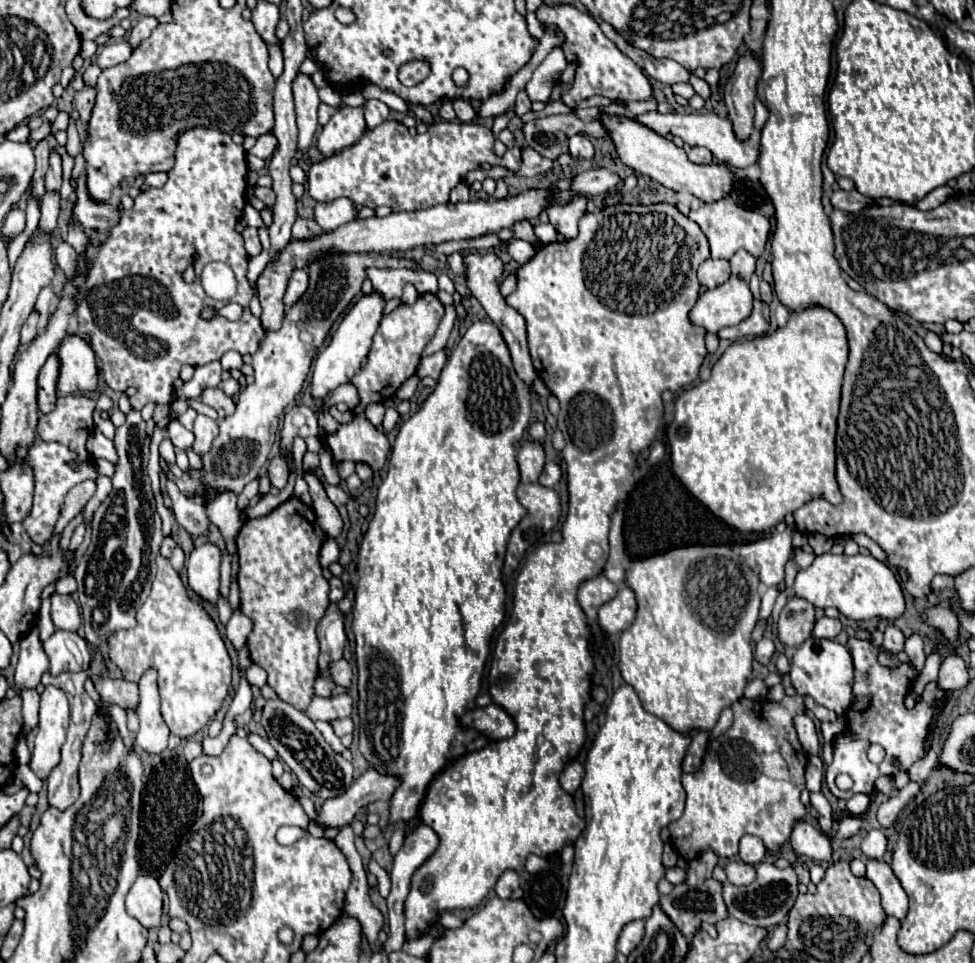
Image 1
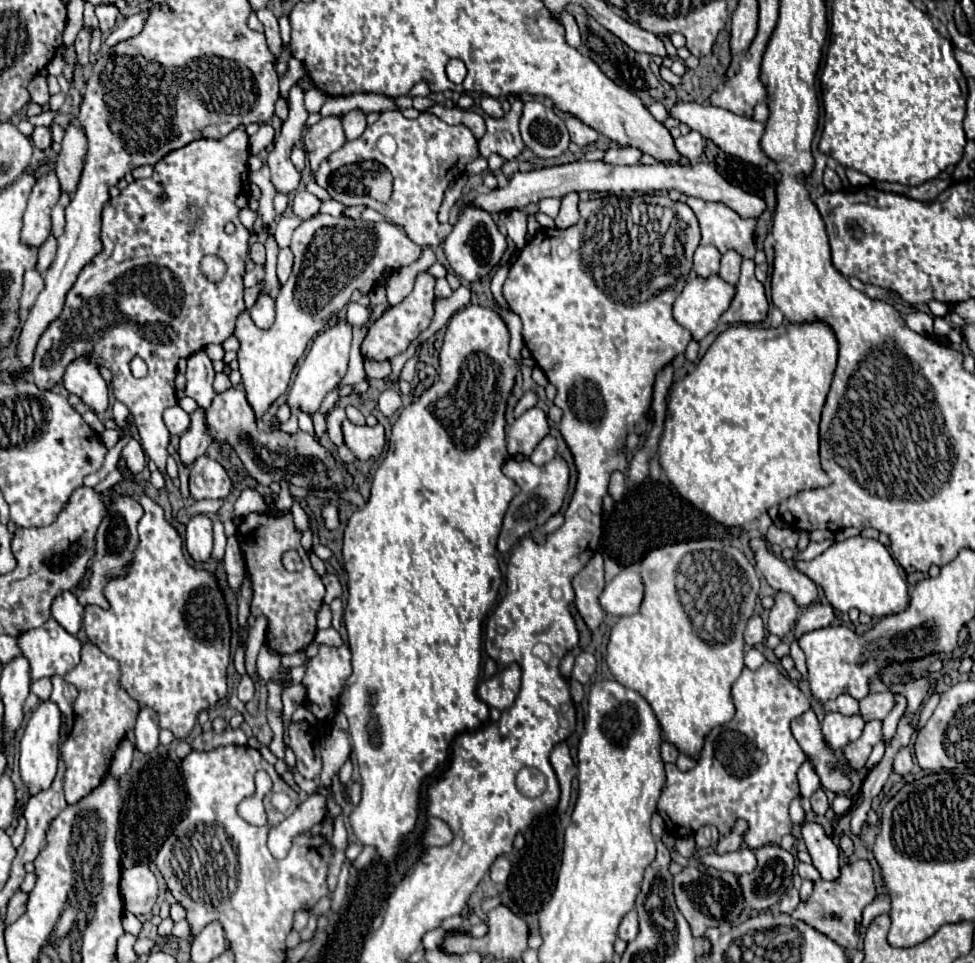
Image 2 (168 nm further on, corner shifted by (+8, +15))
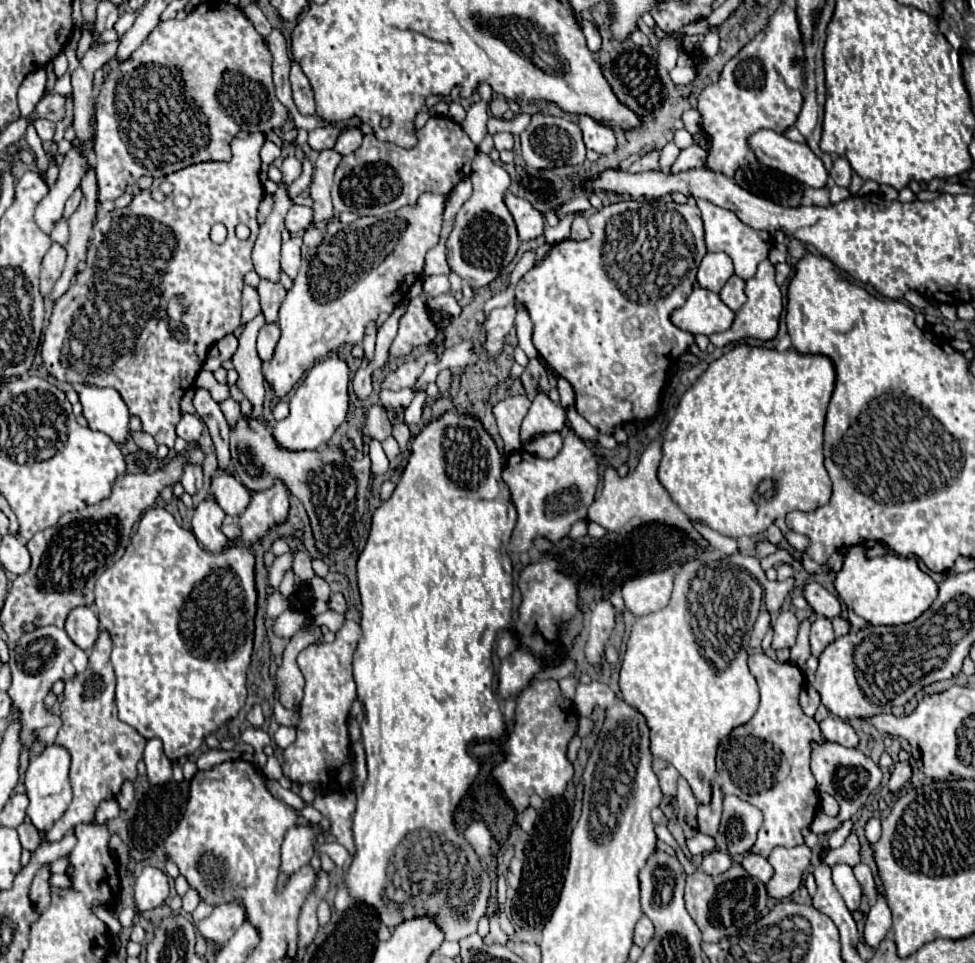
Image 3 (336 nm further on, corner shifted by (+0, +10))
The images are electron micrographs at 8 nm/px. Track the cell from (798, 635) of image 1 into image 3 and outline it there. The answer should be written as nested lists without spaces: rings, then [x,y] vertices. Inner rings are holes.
[[[782,611],[772,629],[774,629],[774,639],[772,639],[772,649],[780,649],[780,647],[792,647],[796,641],[796,633],[798,633],[798,625],[800,621],[796,619],[794,613],[790,611]]]

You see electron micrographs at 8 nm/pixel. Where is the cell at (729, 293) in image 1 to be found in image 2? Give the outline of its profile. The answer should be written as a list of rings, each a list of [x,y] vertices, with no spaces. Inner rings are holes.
[[[690,276],[690,280],[686,282],[682,294],[676,298],[674,302],[674,320],[688,328],[692,338],[696,342],[700,342],[708,332],[712,332],[718,324],[718,318],[726,312],[726,308],[730,306],[730,300],[734,298],[734,286],[726,284],[720,276],[710,276],[710,278],[700,278],[700,276]]]

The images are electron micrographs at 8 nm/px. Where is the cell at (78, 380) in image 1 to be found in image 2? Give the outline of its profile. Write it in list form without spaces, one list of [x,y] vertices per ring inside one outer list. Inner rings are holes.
[[[86,358],[74,360],[64,374],[64,386],[70,394],[76,394],[84,404],[88,404],[92,412],[102,414],[108,410],[108,384],[94,362]]]

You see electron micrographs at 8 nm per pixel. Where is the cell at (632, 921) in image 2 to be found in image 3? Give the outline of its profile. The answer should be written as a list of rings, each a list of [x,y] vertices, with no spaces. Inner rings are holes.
[[[642,915],[640,921],[636,923],[636,929],[634,929],[634,943],[638,947],[646,947],[650,943],[652,935],[654,935],[654,925],[650,923],[650,919],[646,915]]]

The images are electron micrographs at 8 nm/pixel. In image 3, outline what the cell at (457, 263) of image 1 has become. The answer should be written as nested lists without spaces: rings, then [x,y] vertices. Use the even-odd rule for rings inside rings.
[[[434,115],[428,119],[428,123],[422,127],[422,131],[416,131],[416,145],[410,149],[402,149],[394,143],[384,143],[378,141],[376,135],[366,135],[364,143],[360,149],[354,153],[342,157],[336,175],[334,175],[334,185],[332,185],[332,203],[334,209],[344,213],[352,211],[358,215],[376,215],[382,217],[386,213],[394,213],[406,205],[416,205],[418,197],[422,193],[442,193],[448,195],[458,181],[466,179],[472,173],[472,161],[476,157],[476,145],[466,137],[462,127],[452,121],[450,117]]]

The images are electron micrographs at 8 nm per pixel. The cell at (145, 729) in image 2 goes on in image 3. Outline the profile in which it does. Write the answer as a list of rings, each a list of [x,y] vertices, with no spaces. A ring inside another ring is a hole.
[[[152,737],[150,741],[146,741],[144,763],[146,763],[148,779],[150,779],[152,785],[166,783],[166,781],[172,779],[172,763],[162,753],[162,741],[158,741],[158,737]]]

